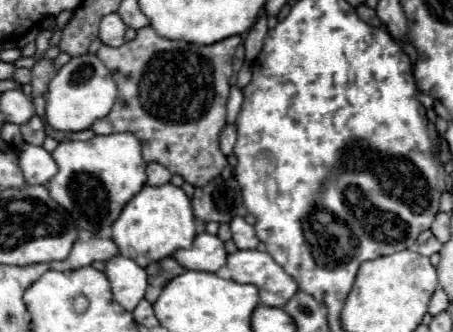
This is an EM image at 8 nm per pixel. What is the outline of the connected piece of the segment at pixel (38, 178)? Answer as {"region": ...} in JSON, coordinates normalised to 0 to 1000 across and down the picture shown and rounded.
{"region":[[[51,428],[38,440],[38,488],[60,554],[99,554],[126,524],[126,494],[91,440]]]}

